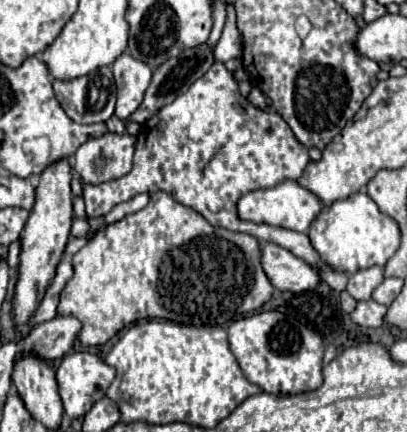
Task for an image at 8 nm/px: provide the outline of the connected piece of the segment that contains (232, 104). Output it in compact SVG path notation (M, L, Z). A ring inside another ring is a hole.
M215 62L185 94L163 106L159 114L141 126L133 170L129 174L105 184L83 186L85 212L89 218L101 218L113 206L131 200L135 194L163 190L183 206L197 210L211 226L247 232L261 244L277 244L311 266L331 270L331 266L319 258L307 234L271 224L243 222L239 214L235 214L235 202L239 202L243 194L271 188L281 180L297 180L307 162L307 148L297 142L287 122L283 122L277 112L265 112L251 106L249 100L241 96L233 72L229 72L223 62Z

